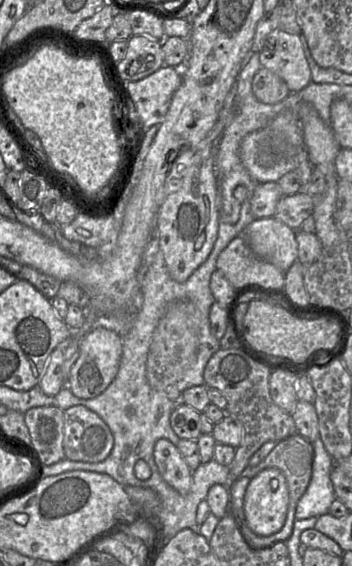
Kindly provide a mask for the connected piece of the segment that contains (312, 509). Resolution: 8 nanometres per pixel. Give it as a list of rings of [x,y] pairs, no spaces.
[[[320,437],[313,442],[313,448],[312,475],[308,487],[297,503],[296,519],[319,517],[329,513],[330,505],[336,498],[330,477],[335,461]]]

